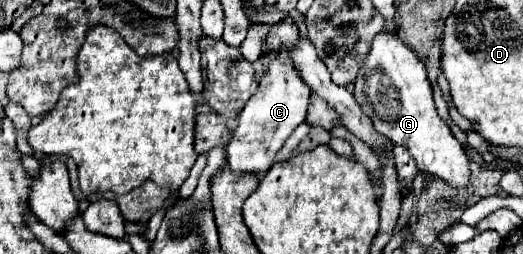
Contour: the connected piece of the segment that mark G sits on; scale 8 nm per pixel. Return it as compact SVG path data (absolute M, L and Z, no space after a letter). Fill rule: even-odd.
M384 27L374 35L360 73L362 79L368 77L372 83L376 83L358 85L358 81L354 81L354 99L362 105L362 111L372 117L374 129L392 139L396 145L404 145L418 163L420 171L434 173L452 187L464 187L470 177L466 151L456 141L450 127L438 117L432 87L426 79L426 67L416 53L406 47L396 33L386 31Z

